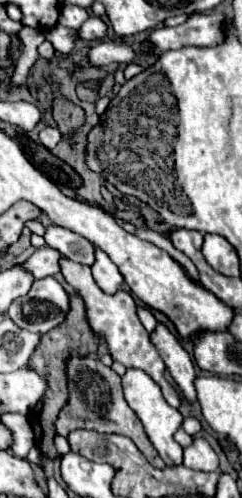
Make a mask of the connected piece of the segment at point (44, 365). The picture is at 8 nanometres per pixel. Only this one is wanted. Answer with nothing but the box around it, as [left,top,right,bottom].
[29,294,99,460]

